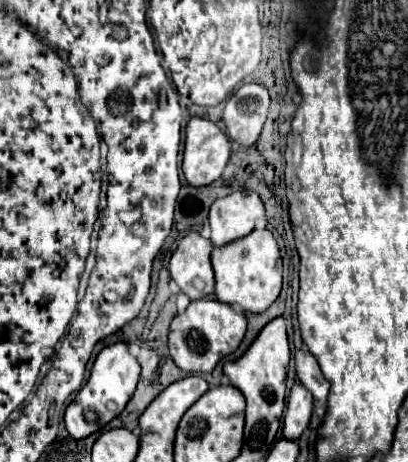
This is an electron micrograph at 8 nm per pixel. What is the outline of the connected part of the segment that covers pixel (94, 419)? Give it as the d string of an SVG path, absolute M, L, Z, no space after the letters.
M123 341L107 345L97 355L89 381L83 385L83 389L77 393L77 397L69 403L65 409L65 427L73 439L85 439L91 433L103 429L111 419L115 419L129 399L135 393L139 381L139 363L137 359L127 351L127 345Z

